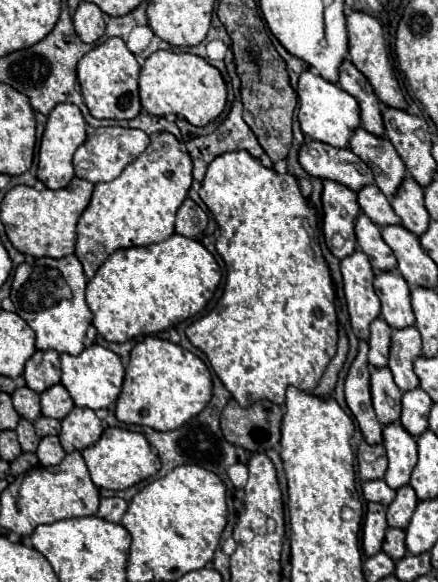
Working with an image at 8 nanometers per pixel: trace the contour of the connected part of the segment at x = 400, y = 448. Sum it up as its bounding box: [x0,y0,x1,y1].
[383,422,417,490]

